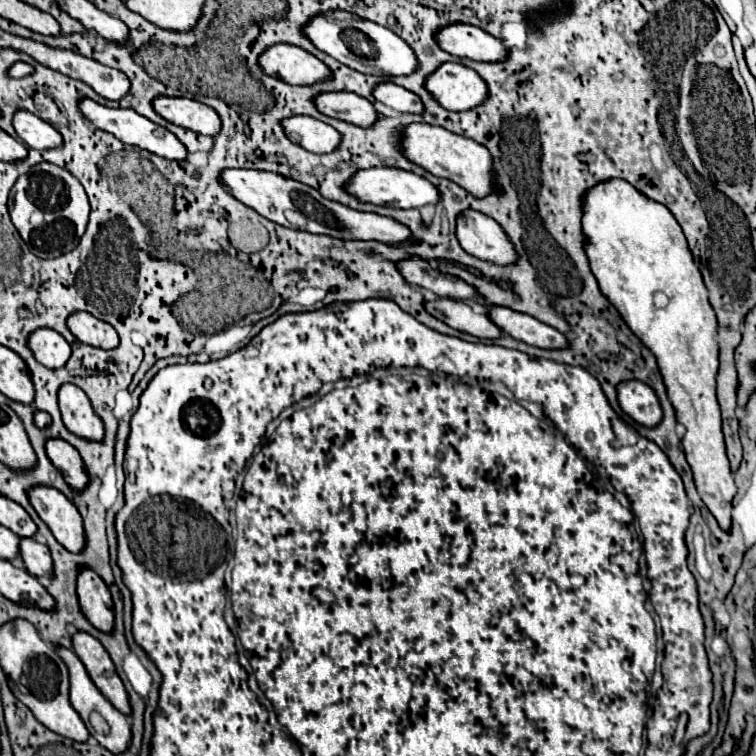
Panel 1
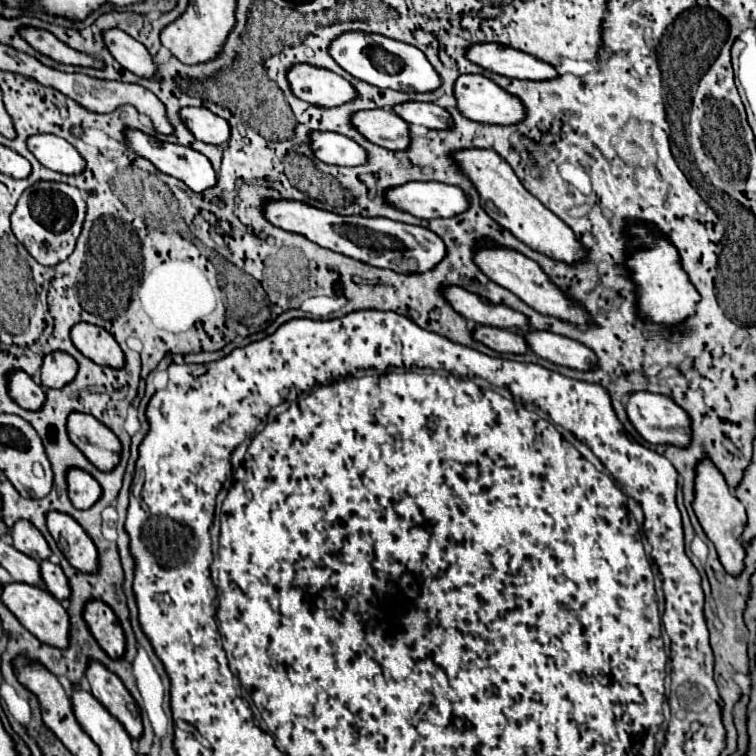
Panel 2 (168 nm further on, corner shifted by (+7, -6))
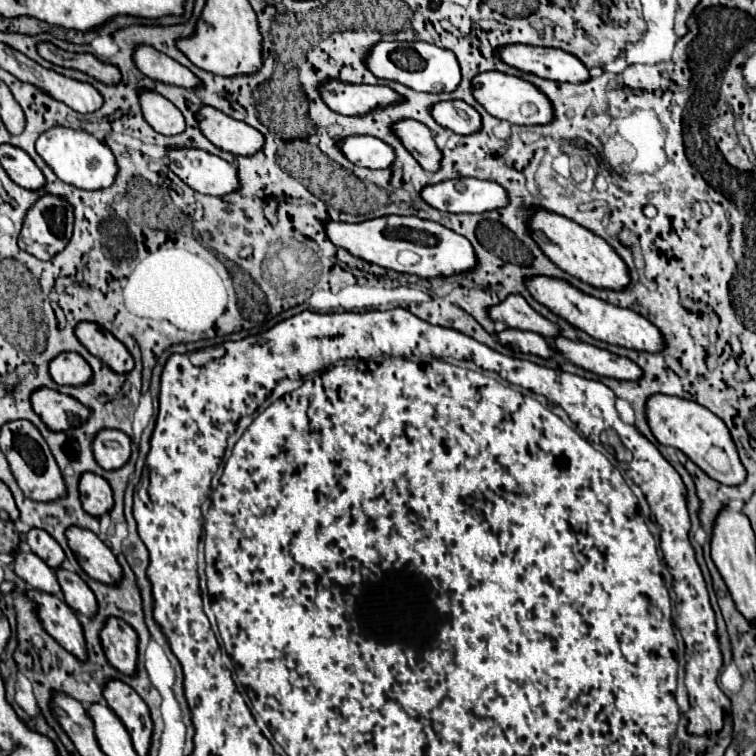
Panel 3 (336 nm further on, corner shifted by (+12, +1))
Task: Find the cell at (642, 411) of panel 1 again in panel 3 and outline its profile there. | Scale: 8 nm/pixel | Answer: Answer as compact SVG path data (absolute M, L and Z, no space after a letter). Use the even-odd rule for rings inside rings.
M654 394L648 404L646 404L646 416L648 416L648 424L652 434L656 436L656 440L664 446L672 446L682 450L696 466L700 466L712 480L718 480L726 486L738 486L740 482L744 482L746 478L746 470L744 464L738 458L738 450L736 444L732 442L730 430L726 428L726 424L722 422L722 418L718 418L716 414L712 414L708 408L692 402L692 400L682 400L676 396L664 396L664 394ZM710 448L722 448L732 464L732 472L728 474L720 474L716 472L708 462L706 462L706 452Z

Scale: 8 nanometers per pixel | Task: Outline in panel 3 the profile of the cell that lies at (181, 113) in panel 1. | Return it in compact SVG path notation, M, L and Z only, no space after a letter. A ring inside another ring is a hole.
M204 106L198 112L198 122L202 134L216 148L226 150L234 156L252 156L264 146L264 134L260 134L246 122L226 116L224 112L212 106Z

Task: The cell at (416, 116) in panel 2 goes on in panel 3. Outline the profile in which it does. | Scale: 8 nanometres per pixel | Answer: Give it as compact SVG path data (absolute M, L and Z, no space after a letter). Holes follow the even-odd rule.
M462 100L438 102L432 106L430 112L440 126L450 128L456 134L474 134L482 126L480 112L476 112L470 104L466 104Z

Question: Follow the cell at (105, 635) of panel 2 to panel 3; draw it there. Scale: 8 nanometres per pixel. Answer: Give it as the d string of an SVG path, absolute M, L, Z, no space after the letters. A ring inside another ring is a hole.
M108 618L100 636L108 662L122 674L136 674L138 664L136 632L124 620Z

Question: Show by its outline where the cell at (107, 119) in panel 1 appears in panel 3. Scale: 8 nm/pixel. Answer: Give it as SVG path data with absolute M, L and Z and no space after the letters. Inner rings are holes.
M172 148L166 156L170 160L170 170L182 176L182 180L196 192L226 196L240 190L236 166L228 164L220 156L208 154L198 148Z

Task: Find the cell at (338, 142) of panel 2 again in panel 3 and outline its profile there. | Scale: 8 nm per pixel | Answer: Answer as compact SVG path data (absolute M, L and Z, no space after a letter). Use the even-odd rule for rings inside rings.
M350 136L340 140L338 146L350 162L364 168L390 168L396 160L392 146L374 136Z

